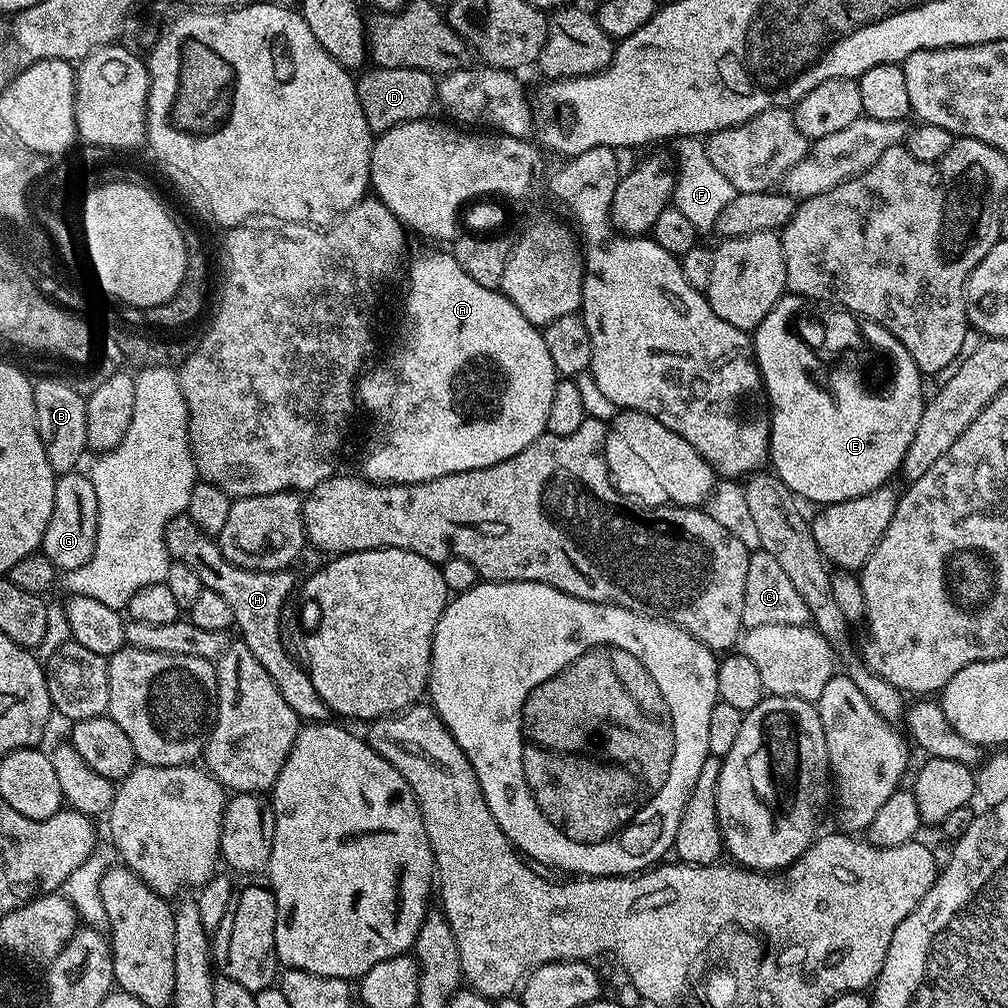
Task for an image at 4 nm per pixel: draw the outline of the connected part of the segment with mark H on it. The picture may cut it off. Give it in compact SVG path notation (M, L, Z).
M187 515L176 516L166 526L166 550L173 561L178 564L190 566L194 574L206 588L222 594L230 610L234 610L234 625L240 628L239 639L262 662L266 674L274 678L274 686L278 686L282 698L286 698L290 710L304 722L324 722L329 719L330 713L326 702L314 690L314 682L308 677L307 671L302 667L301 661L295 660L293 653L282 642L280 637L280 615L285 604L289 603L288 596L297 587L296 580L291 571L282 572L255 572L234 566L222 554L219 543L208 533L203 532L197 524Z

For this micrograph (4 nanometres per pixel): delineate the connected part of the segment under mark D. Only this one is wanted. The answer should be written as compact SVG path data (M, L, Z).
M369 67L355 77L356 93L362 102L362 112L366 114L368 128L373 134L394 130L406 122L425 119L432 107L436 108L437 77L417 68Z

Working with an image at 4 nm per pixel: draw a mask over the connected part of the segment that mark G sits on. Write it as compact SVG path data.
M83 471L66 472L56 477L54 510L44 531L40 548L61 573L67 574L86 566L94 554L98 534L98 494L94 494L91 475Z

